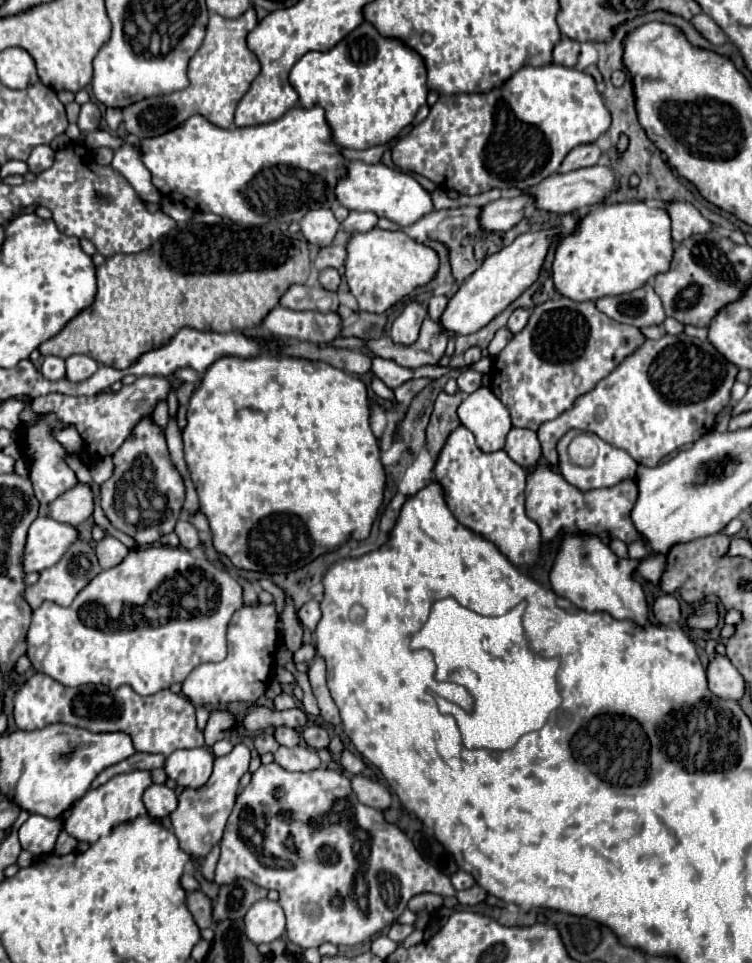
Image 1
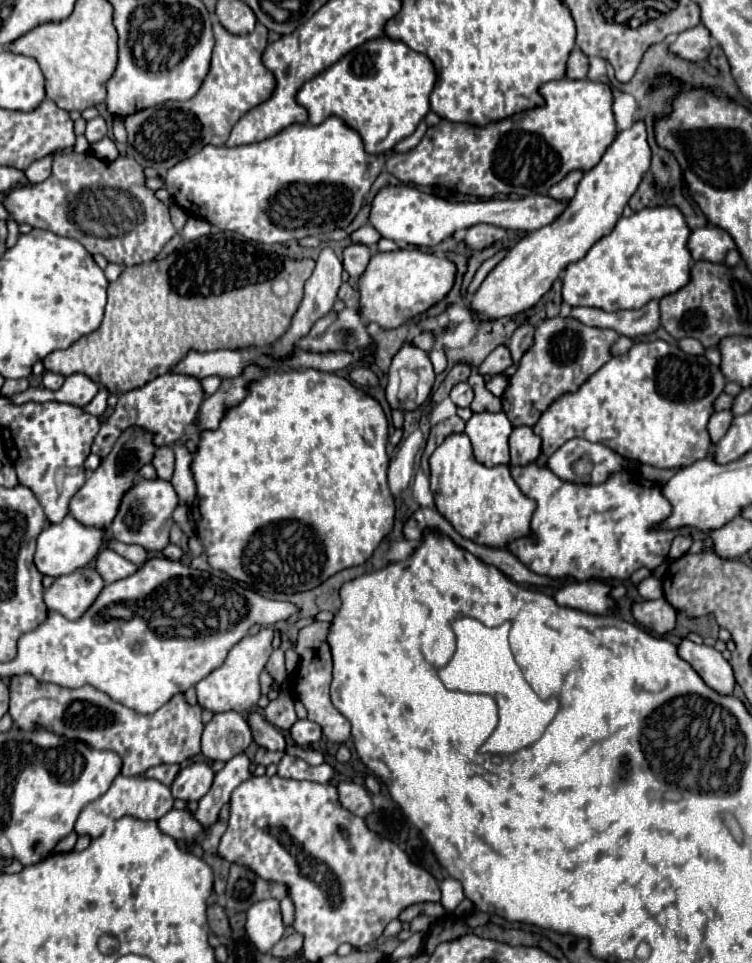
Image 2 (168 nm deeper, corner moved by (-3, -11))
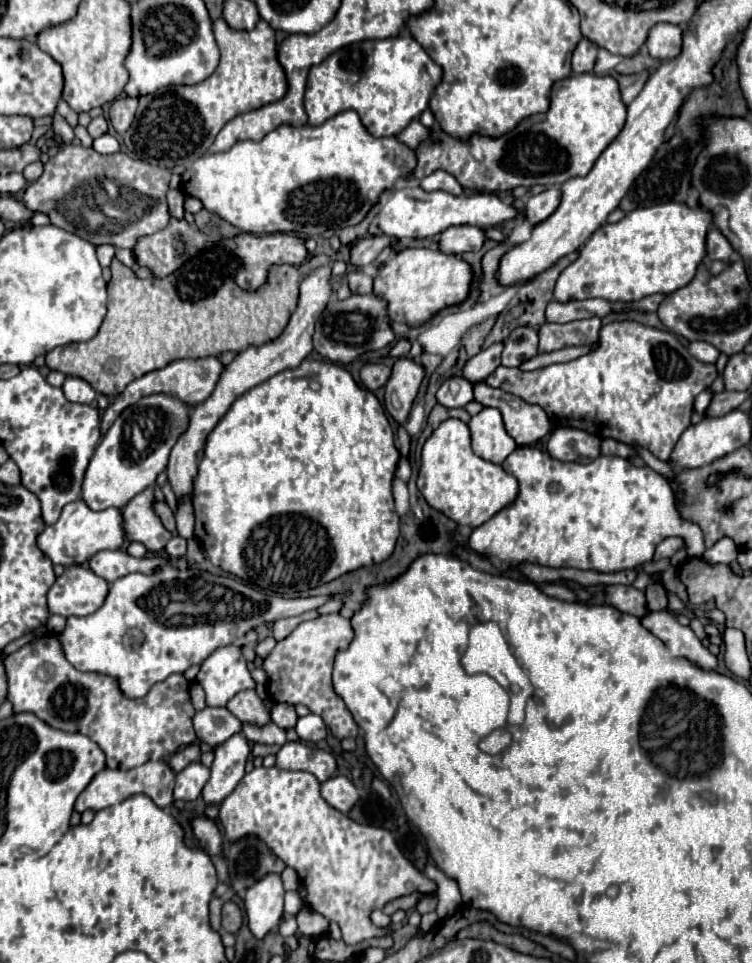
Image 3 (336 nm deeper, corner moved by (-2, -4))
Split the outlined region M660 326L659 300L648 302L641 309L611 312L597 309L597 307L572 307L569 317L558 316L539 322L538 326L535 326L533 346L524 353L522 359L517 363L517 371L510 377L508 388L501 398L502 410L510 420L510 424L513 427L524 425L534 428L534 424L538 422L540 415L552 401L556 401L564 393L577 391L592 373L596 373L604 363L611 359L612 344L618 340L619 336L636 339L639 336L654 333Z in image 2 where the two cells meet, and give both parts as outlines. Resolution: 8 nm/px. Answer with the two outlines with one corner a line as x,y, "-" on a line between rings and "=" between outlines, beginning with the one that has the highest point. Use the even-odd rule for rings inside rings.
652,300
641,309
604,311
597,307
572,307
570,316
590,327
612,329
619,336
633,339
654,333
660,324
659,300
=
554,317
535,326
534,344
517,363
517,371
510,377
502,395
503,412
513,427
533,427
547,407
564,393
575,392
604,363
612,357
612,344
619,333
612,329
590,327
573,317

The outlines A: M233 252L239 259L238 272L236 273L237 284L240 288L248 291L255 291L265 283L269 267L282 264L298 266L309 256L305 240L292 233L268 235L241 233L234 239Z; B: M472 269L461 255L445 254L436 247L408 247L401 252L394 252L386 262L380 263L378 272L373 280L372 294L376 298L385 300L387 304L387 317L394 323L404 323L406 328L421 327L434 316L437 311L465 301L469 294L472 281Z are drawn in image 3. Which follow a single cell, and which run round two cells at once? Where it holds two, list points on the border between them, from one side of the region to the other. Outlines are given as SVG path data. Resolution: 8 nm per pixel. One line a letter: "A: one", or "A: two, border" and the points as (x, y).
A: one
B: one

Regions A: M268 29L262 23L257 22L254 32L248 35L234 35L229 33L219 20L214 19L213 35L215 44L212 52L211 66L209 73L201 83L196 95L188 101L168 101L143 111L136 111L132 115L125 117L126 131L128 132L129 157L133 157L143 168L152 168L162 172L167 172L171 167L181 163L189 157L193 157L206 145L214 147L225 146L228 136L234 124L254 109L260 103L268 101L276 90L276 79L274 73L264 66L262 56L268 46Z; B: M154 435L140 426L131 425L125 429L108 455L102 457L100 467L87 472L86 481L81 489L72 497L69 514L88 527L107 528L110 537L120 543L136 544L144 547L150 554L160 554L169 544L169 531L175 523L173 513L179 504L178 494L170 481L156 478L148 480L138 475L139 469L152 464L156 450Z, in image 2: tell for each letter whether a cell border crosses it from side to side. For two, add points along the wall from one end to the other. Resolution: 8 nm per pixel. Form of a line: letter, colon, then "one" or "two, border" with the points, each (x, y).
A: one
B: two, border (138, 475), (120, 499), (118, 509), (108, 528)

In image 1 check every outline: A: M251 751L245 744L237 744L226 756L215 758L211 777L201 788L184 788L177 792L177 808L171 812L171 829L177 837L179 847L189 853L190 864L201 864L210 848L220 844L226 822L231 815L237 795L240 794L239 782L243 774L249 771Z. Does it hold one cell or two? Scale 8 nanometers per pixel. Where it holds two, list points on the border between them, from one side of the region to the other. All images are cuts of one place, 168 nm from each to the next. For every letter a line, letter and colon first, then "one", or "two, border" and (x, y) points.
A: one

